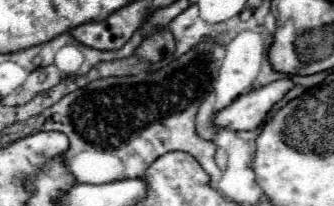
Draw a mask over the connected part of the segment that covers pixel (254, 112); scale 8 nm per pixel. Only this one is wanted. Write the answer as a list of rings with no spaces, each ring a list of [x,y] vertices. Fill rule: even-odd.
[[[283,78],[239,96],[233,104],[215,114],[213,126],[217,130],[233,130],[233,132],[257,130],[263,124],[265,114],[271,110],[271,106],[279,102],[291,86],[293,82]]]

